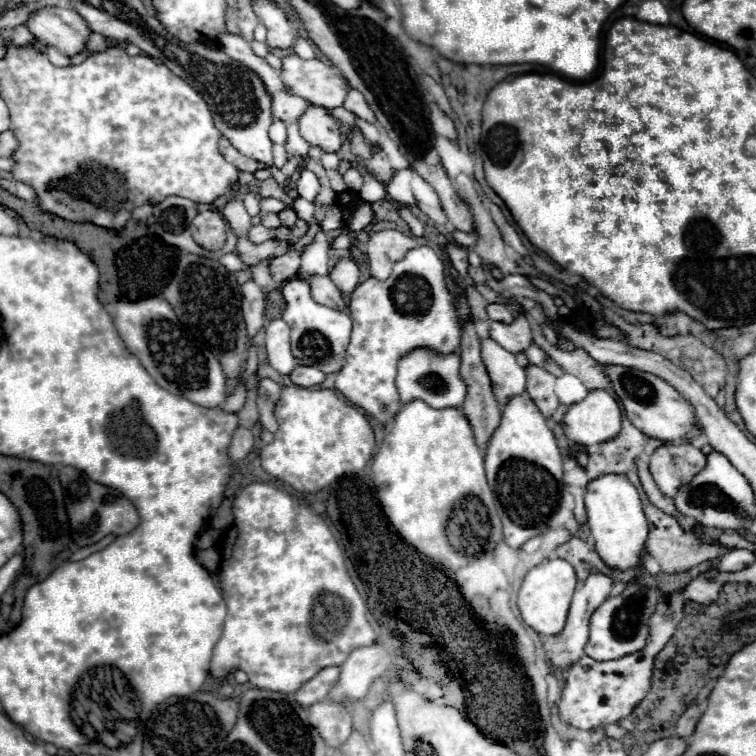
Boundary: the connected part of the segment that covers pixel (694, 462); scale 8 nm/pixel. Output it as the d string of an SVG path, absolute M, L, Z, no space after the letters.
M662 444L650 456L650 474L668 498L682 484L688 484L706 464L706 456L692 444Z

